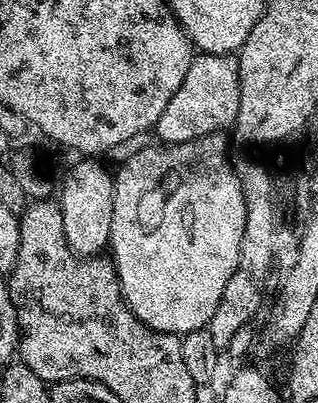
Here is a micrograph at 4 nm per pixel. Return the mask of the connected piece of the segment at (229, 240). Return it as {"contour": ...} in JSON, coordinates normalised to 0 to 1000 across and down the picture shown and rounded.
{"contour":[[[538,360],[528,365],[472,365],[437,375],[437,385],[399,395],[365,422],[355,442],[355,521],[349,524],[349,583],[343,586],[340,615],[355,618],[349,645],[368,667],[368,690],[381,705],[381,730],[393,734],[393,749],[418,767],[418,777],[437,794],[487,821],[516,826],[553,826],[579,831],[616,816],[648,814],[657,794],[676,777],[676,762],[701,734],[701,717],[714,697],[726,692],[752,653],[755,605],[764,591],[764,563],[770,561],[770,506],[764,504],[764,474],[733,427],[733,412],[695,380],[657,370],[648,380],[607,380],[610,362]]]}

